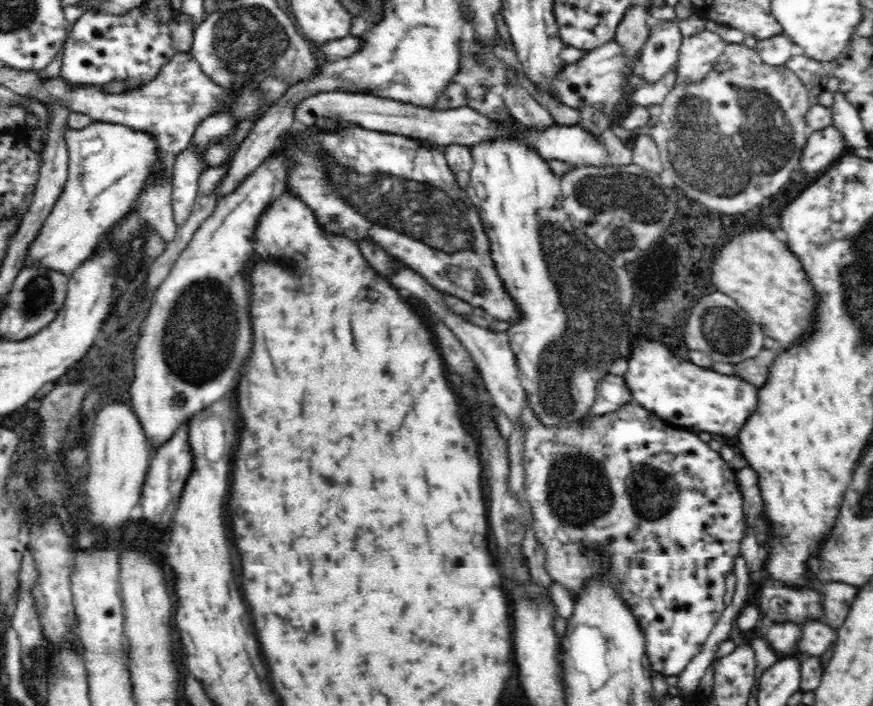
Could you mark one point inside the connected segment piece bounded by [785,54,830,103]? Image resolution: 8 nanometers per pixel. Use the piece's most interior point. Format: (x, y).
(814, 74)

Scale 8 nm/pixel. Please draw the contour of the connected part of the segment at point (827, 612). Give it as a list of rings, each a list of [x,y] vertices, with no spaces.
[[[828,584],[824,588],[824,600],[822,600],[822,608],[824,608],[824,616],[822,622],[830,628],[840,628],[840,624],[844,624],[844,616],[848,616],[850,606],[854,602],[856,590],[846,586],[846,584]]]

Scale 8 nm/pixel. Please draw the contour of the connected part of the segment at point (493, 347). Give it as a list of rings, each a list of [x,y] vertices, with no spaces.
[[[392,260],[392,274],[390,274],[390,282],[398,288],[408,290],[410,294],[423,298],[428,306],[428,310],[435,316],[437,320],[446,326],[454,337],[464,345],[472,359],[476,361],[479,372],[483,377],[489,395],[492,396],[493,402],[496,403],[498,410],[502,410],[508,414],[509,418],[516,422],[520,418],[520,412],[523,408],[523,398],[526,395],[525,389],[522,387],[516,364],[516,356],[509,346],[509,339],[504,332],[490,332],[490,330],[480,328],[466,320],[462,314],[455,313],[446,301],[444,295],[438,289],[435,289],[420,273],[408,272],[408,266],[400,268],[400,264],[396,264],[396,260]]]

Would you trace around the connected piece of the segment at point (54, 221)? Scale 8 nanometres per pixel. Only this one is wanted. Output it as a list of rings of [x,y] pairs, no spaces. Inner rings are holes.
[[[93,121],[87,128],[73,130],[68,127],[65,133],[69,152],[69,167],[66,184],[56,200],[52,212],[49,213],[40,232],[33,238],[25,254],[24,266],[46,265],[71,276],[71,272],[83,260],[89,259],[99,246],[100,240],[113,226],[128,214],[138,202],[146,182],[155,174],[154,166],[160,162],[160,145],[152,134],[134,130],[121,124],[110,124],[107,121]]]

